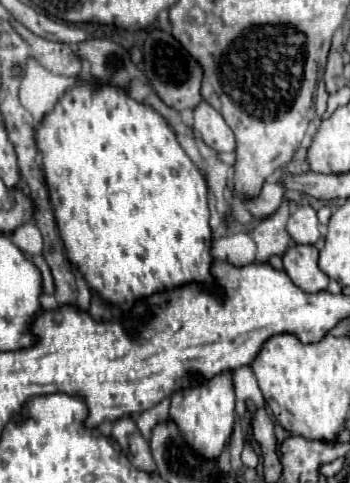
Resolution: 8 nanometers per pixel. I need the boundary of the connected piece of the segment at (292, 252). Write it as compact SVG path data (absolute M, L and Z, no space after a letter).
M293 244L283 254L283 268L287 276L305 292L327 290L329 278L317 266L317 258L319 250L315 246L303 246L303 244Z

